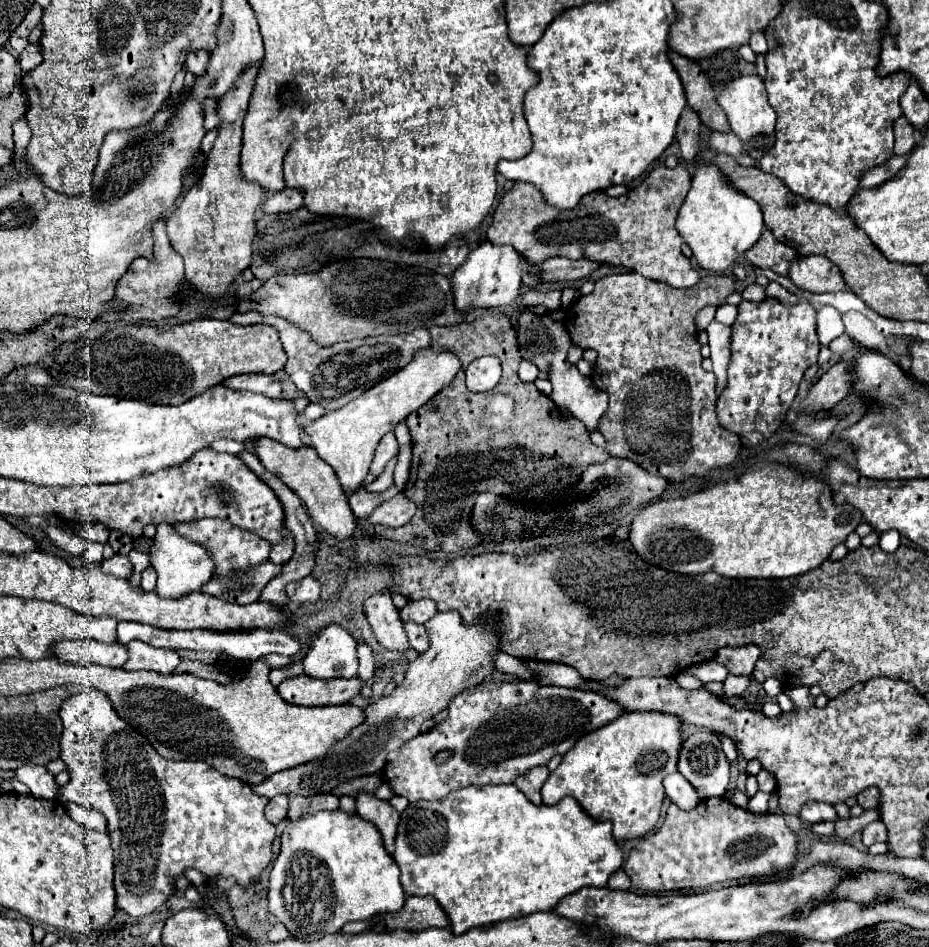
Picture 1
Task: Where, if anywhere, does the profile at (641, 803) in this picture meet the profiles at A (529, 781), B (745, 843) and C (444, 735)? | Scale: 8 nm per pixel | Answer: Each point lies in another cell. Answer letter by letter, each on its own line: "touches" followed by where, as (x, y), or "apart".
A: touches (542, 787)
B: touches (643, 836)
C: touches (594, 731)

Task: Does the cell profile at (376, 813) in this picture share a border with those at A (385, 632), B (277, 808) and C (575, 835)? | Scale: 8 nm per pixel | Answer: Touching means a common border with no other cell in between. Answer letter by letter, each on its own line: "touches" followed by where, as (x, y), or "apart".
A: apart
B: apart
C: touches (395, 834)

